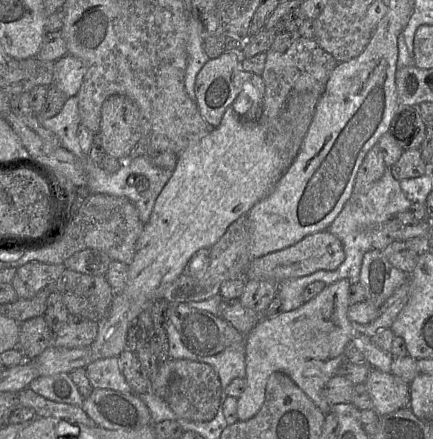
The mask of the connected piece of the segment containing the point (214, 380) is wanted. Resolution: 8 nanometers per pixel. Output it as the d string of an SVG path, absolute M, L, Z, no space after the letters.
M187 359L173 360L173 374L163 399L177 419L196 422L211 421L218 411L220 396L220 379L210 365Z

